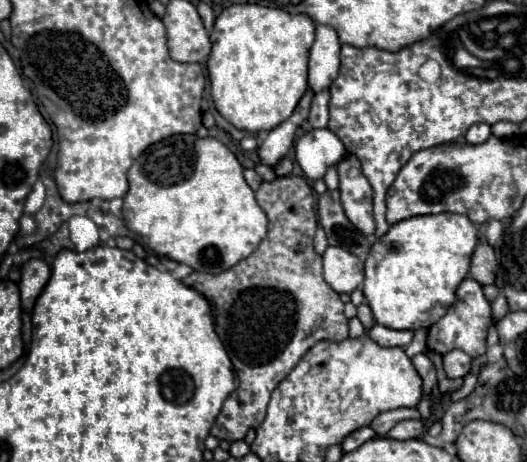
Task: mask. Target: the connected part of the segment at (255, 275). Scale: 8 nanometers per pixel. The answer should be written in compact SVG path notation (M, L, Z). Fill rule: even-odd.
M290 175L278 177L272 183L262 183L256 191L256 201L268 215L268 235L258 245L258 249L228 271L222 271L218 275L194 271L182 281L184 285L196 289L210 301L212 315L216 321L216 333L222 339L238 375L238 389L230 393L230 397L224 401L216 425L210 431L210 435L228 443L244 439L250 427L256 429L258 423L264 421L272 391L286 377L286 371L290 373L314 343L324 339L344 341L348 337L348 319L342 313L344 303L340 301L340 295L332 291L330 285L324 281L322 257L312 247L318 221L314 213L312 189L306 179Z

